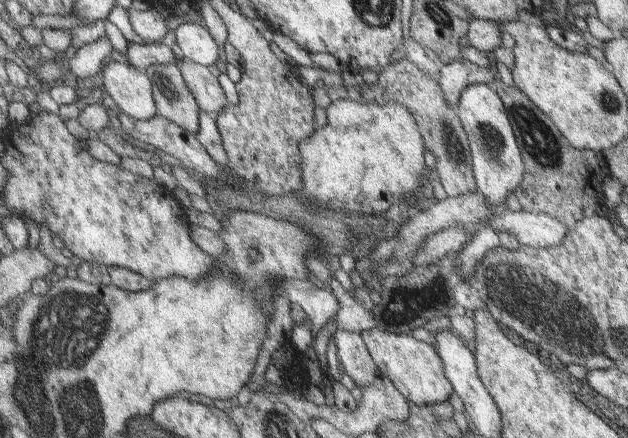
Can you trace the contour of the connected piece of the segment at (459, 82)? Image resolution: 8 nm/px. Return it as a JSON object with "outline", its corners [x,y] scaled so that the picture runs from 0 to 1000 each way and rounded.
{"outline":[[[729,132],[701,151],[697,192],[712,233],[726,240],[736,205],[755,189],[783,199],[783,189],[795,178],[790,142],[787,137],[772,153],[763,153]]]}

